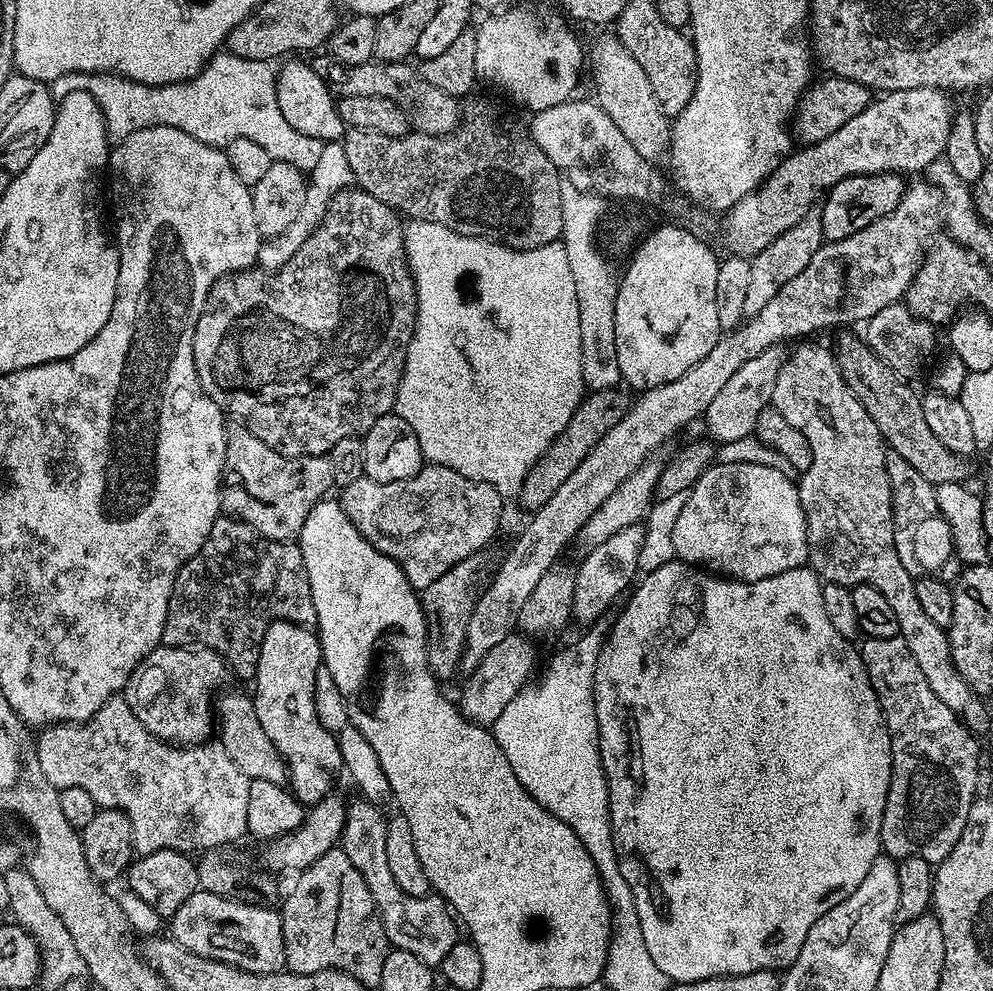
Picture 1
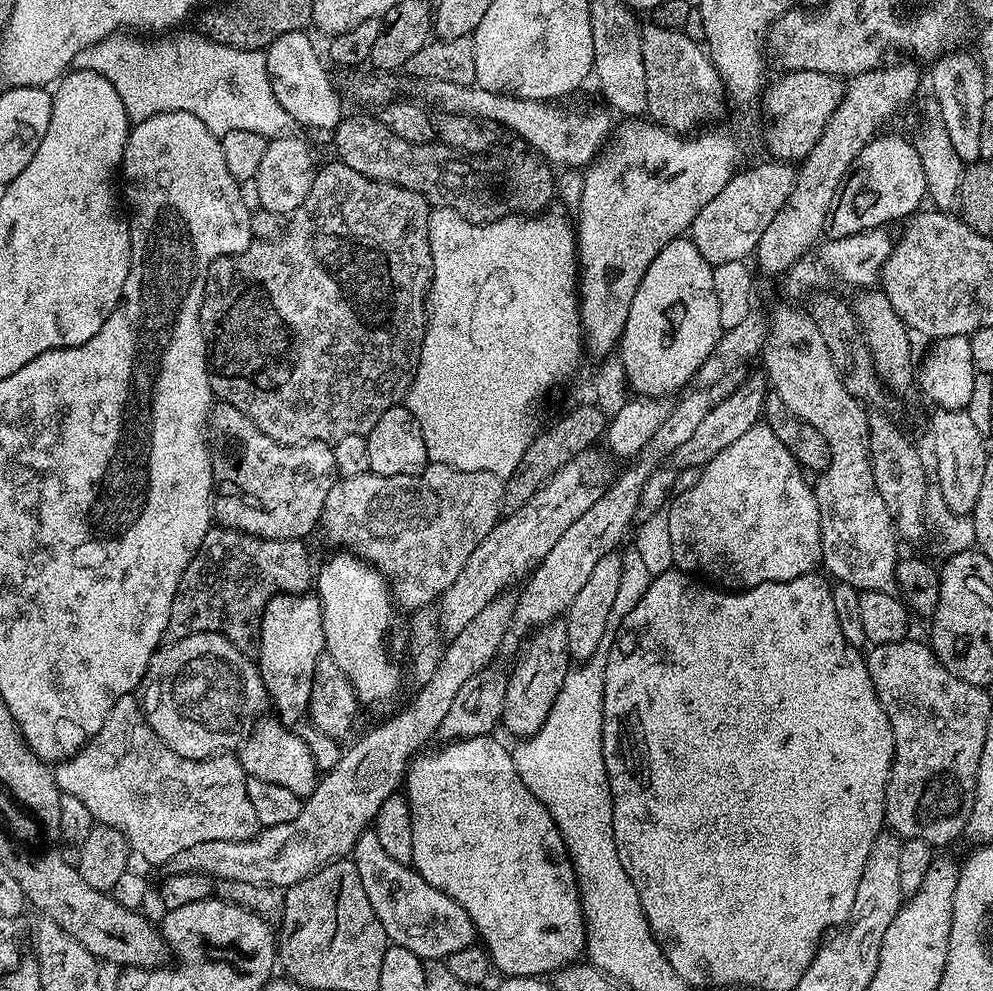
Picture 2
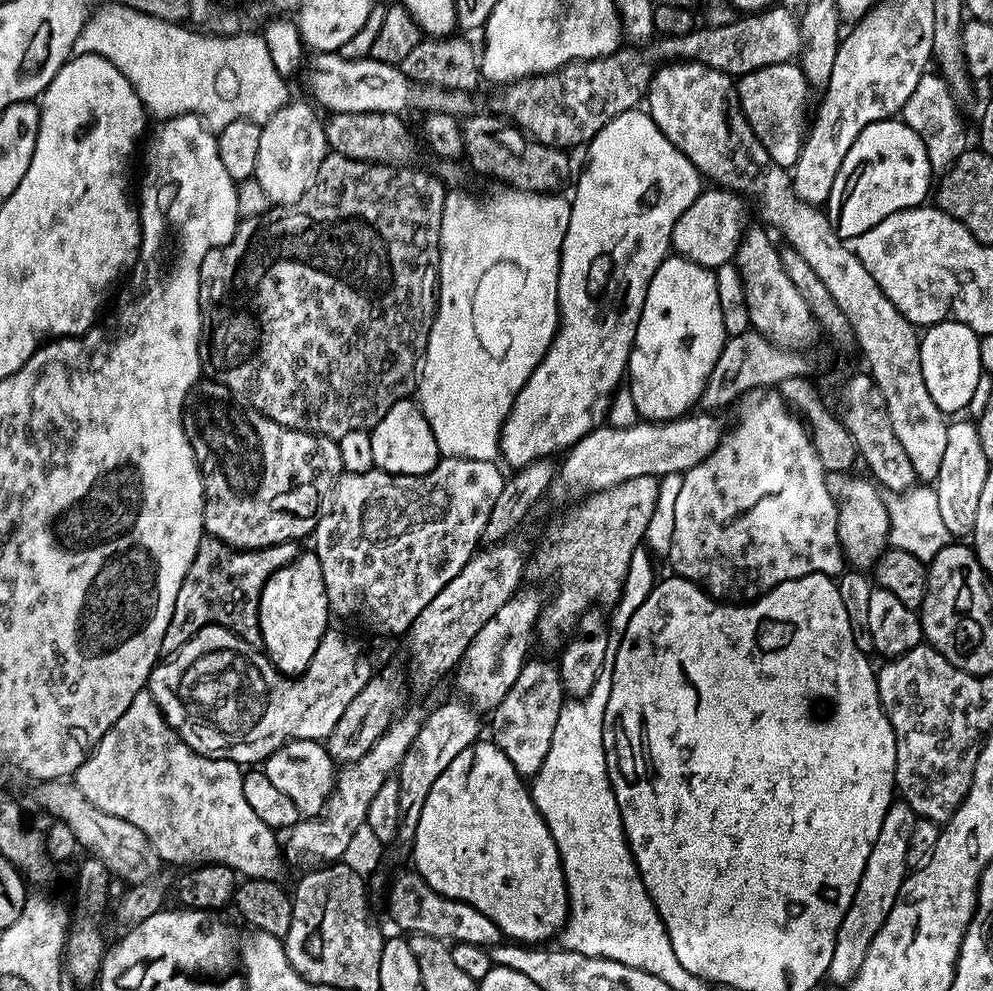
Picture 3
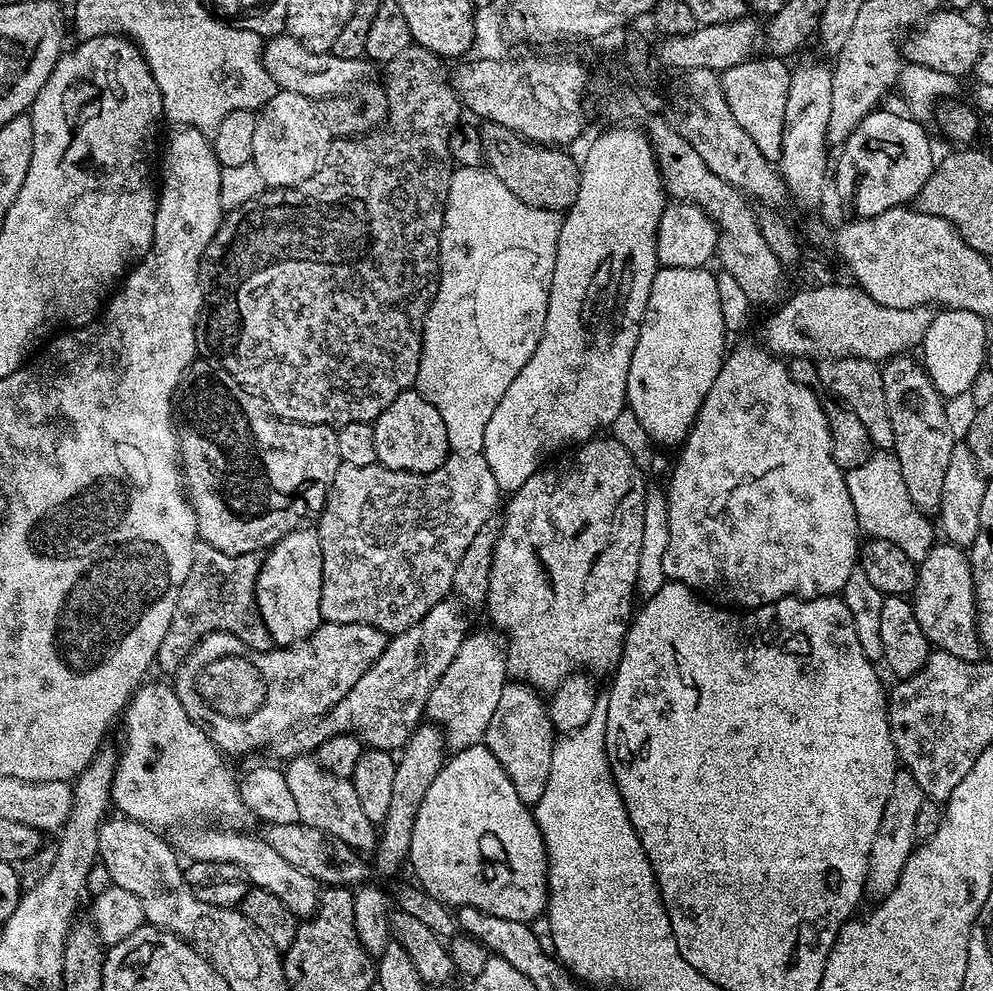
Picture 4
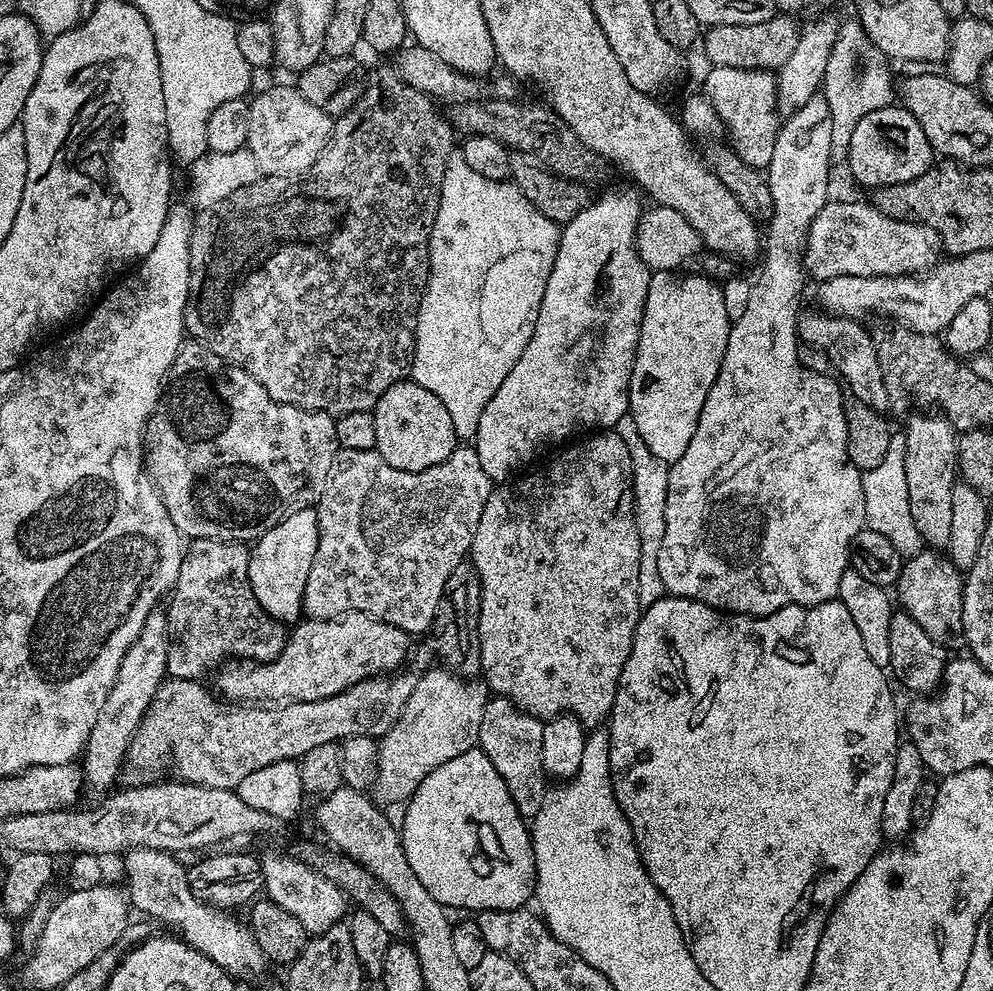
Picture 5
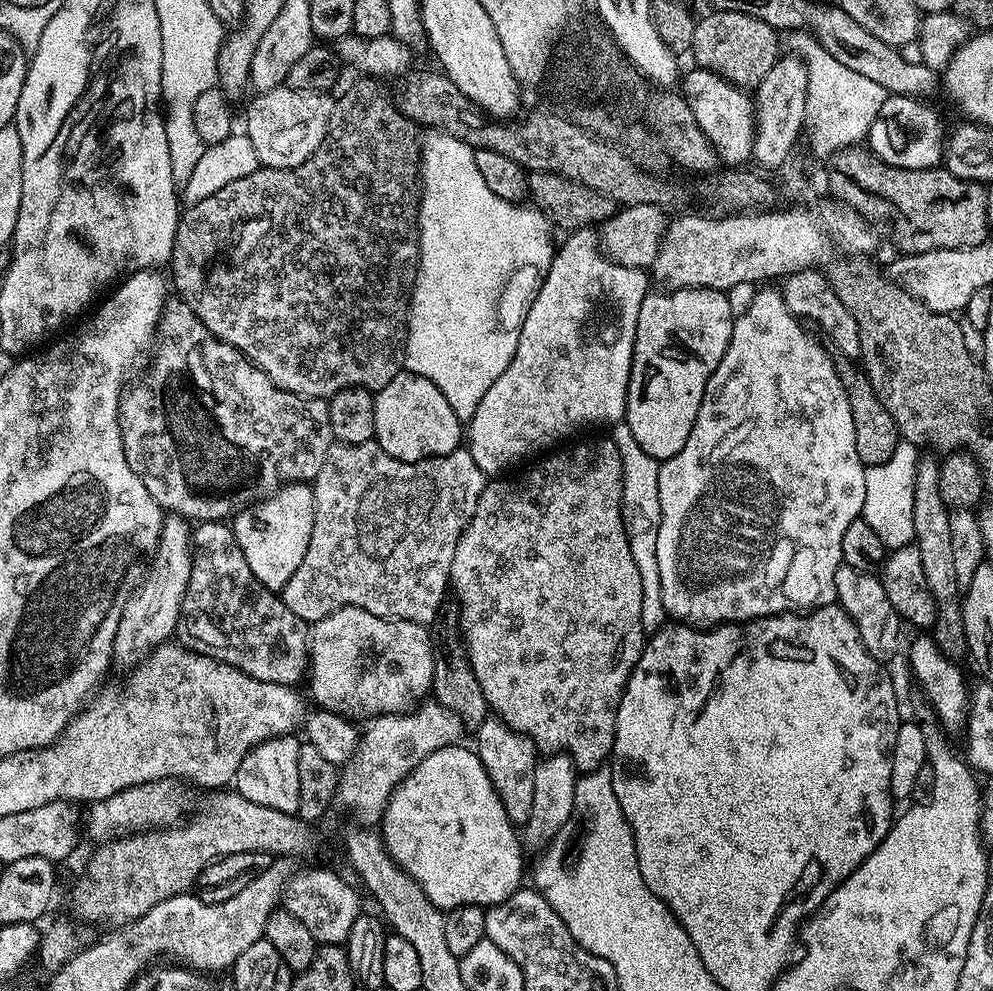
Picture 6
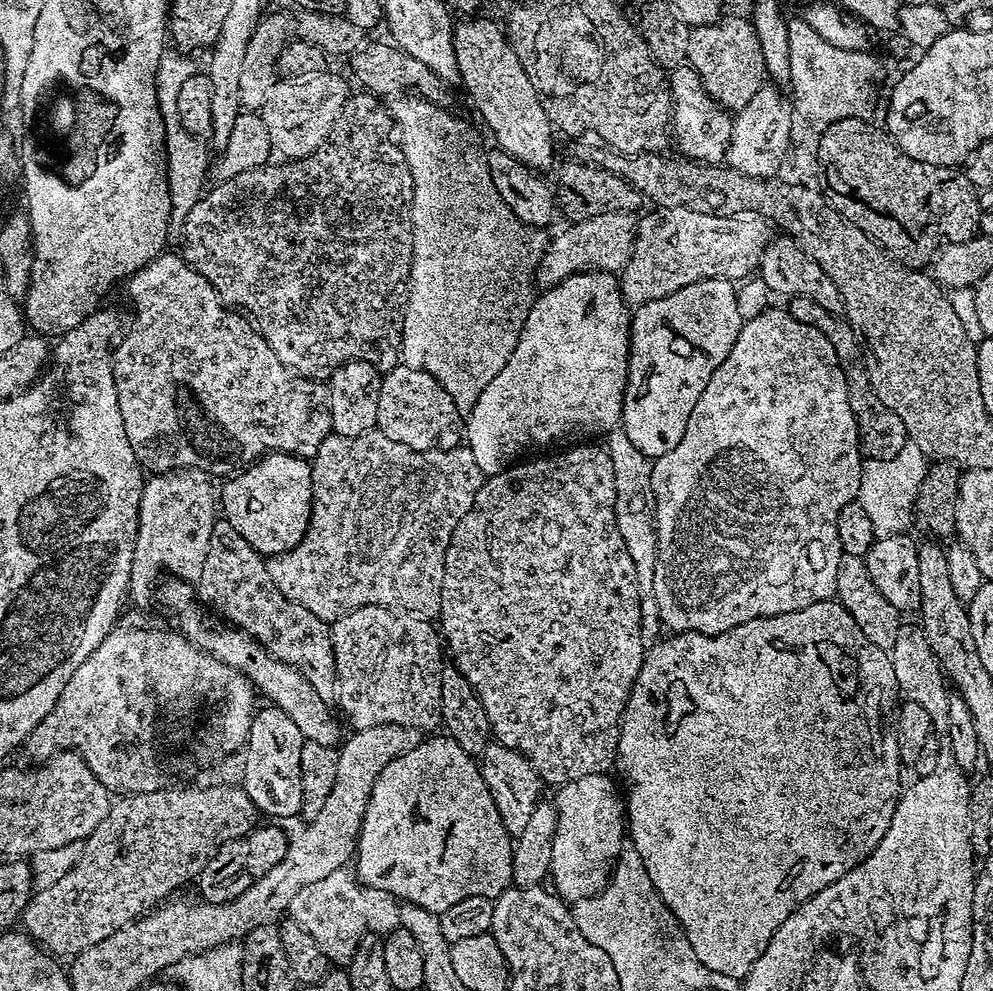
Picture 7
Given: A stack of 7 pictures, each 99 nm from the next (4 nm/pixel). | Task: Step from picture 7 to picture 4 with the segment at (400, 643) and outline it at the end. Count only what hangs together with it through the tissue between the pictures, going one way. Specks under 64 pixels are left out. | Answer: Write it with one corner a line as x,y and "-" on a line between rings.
324,622
301,644
276,646
270,652
259,652
234,638
234,634
212,632
196,643
196,649
175,672
174,687
178,702
182,702
182,710
186,710
189,718
195,720
213,744
229,757
240,756
271,740
272,743
279,741
281,736
317,716
325,716
335,704
346,698
346,694
350,694
350,686
354,686
354,682
374,666
388,641
389,637
374,626

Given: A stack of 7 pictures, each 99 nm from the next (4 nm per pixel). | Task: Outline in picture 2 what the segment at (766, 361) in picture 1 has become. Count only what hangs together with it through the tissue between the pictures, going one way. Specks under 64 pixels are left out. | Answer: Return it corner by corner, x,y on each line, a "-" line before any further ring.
763,375
752,376
749,380
741,379
733,392
722,402
718,402
702,418
702,422
694,429
694,434
688,442
678,446
676,452
673,452
670,460
677,469
693,468
699,470
714,458
714,454
722,454
726,446
731,446
733,442
738,442
746,430
750,430
755,424
761,423
762,413
764,411
764,398
766,395
766,380

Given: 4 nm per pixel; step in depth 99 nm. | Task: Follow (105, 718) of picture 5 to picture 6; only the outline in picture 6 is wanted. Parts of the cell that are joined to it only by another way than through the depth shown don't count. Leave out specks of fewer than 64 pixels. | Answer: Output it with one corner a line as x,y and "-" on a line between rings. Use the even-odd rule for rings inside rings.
177,516
165,519
163,530
160,532
159,548
151,561
145,582
137,587
136,593
138,594
135,598
127,603
125,601
121,607
113,648
113,659
118,664
120,662
124,666
130,666
129,668
135,667
147,657
149,652
152,652
158,645
167,643
175,635
182,598
185,597
186,585
190,578
191,535
192,530
187,519
-
170,552
174,552
172,558
170,558
-
176,566
178,566
178,576
170,574
170,568
176,568
-
166,578
168,578
166,584
158,582
-
158,586
166,586
166,590
158,590

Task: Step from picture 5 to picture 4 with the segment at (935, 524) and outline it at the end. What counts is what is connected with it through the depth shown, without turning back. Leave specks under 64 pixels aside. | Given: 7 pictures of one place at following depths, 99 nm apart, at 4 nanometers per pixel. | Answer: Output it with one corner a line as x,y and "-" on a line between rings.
901,354
883,361
880,370
882,390
886,390
886,410
894,426
894,462
900,467
902,482
906,482
906,494
910,494
910,502
914,502
919,512
936,514
940,510
946,466
950,462
952,447
958,440
952,437
942,395
932,384
923,363
910,357

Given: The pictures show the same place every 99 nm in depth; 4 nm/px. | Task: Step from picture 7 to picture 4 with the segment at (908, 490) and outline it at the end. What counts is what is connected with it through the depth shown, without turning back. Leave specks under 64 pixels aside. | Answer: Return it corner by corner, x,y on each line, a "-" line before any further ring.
880,450
869,456
862,466
849,468
846,472
850,502
854,502
854,514
858,518
858,526
865,537
874,540
894,542
898,550
906,553
906,558
920,565
930,554
932,545
937,543
938,532
927,515
919,512
910,502
910,494
906,494
906,482
902,482
900,467
890,462
887,451

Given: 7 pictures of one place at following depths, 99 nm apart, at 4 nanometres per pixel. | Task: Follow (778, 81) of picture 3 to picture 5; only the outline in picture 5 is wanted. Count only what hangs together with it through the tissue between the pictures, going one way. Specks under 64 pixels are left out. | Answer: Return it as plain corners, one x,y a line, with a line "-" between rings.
712,66
707,70
702,95
714,106
723,131
728,131
730,146
750,167
767,169
770,158
774,158
774,142
782,122
776,106
776,72
734,66

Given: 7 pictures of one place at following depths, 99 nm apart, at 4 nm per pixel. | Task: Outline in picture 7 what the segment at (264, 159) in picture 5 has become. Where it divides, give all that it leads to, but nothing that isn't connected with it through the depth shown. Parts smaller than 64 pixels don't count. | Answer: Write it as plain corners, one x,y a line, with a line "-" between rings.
325,70
319,75
308,76
302,80
291,82
277,82
273,88
267,89
262,105
262,121
266,134
269,136
271,151
296,160
299,156
311,157
317,150
323,149
330,130
336,125
336,120
343,110
344,104
350,95
348,84
340,76
331,76
331,71

